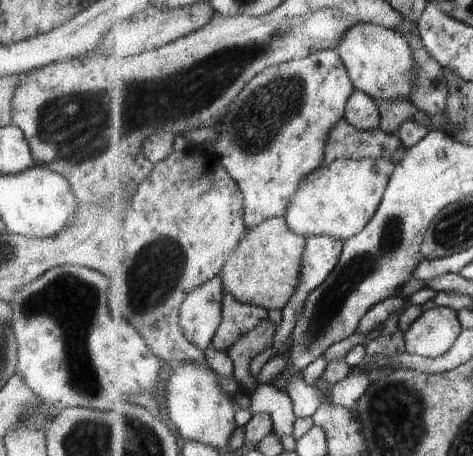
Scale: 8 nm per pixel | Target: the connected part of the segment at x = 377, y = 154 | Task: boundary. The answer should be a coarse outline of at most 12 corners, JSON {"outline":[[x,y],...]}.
{"outline":[[346,118],[330,133],[323,165],[380,159],[405,145],[381,127]]}

